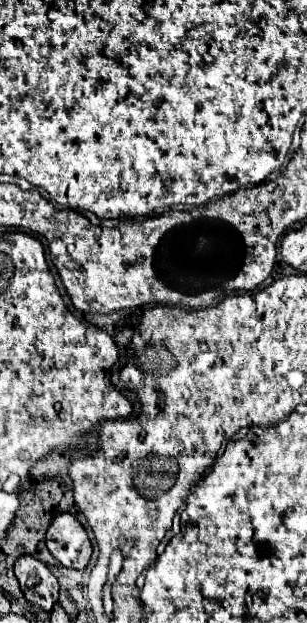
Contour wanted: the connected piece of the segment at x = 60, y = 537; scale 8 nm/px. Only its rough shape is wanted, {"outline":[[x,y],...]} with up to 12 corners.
{"outline":[[71,513],[53,519],[47,549],[65,567],[85,569],[91,541]]}

